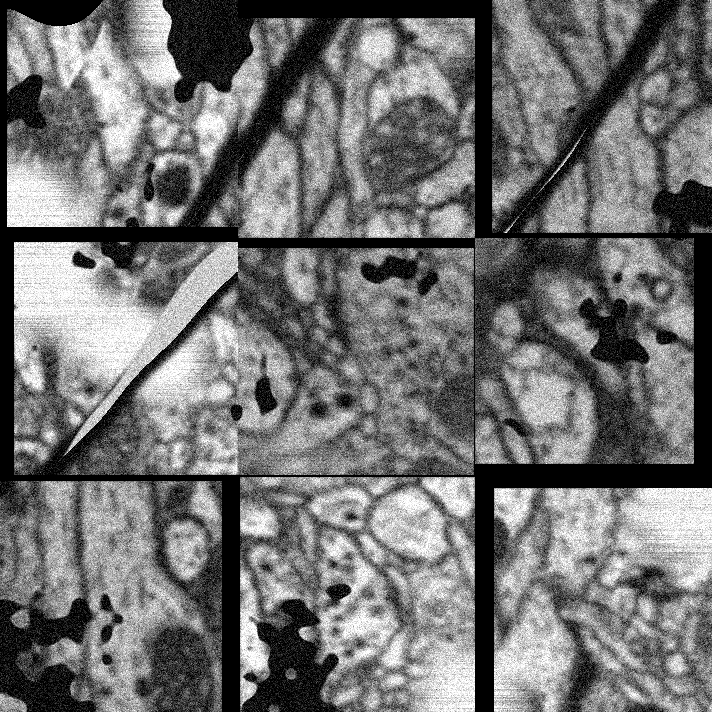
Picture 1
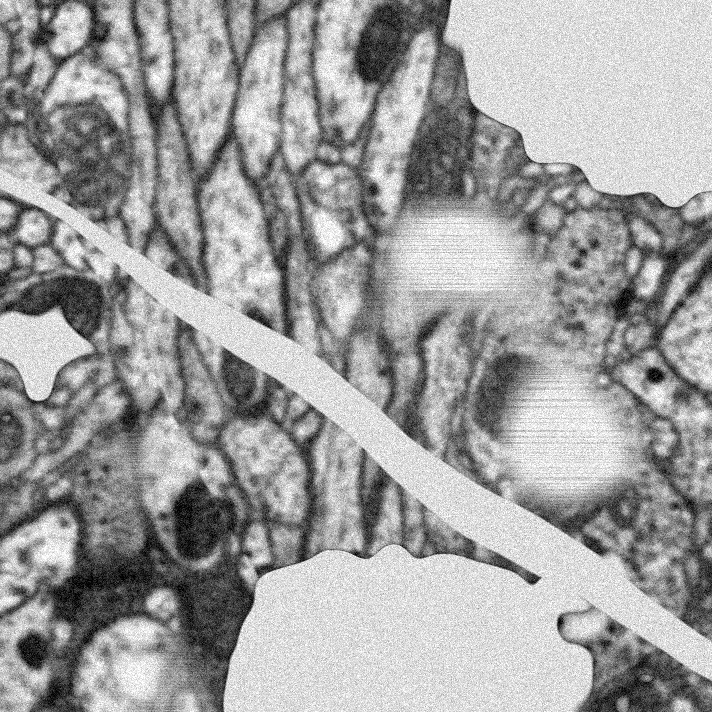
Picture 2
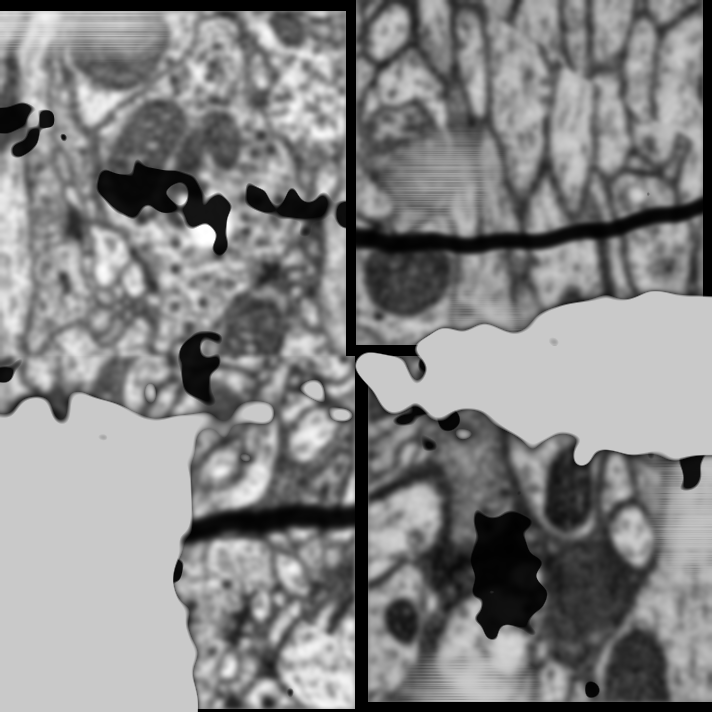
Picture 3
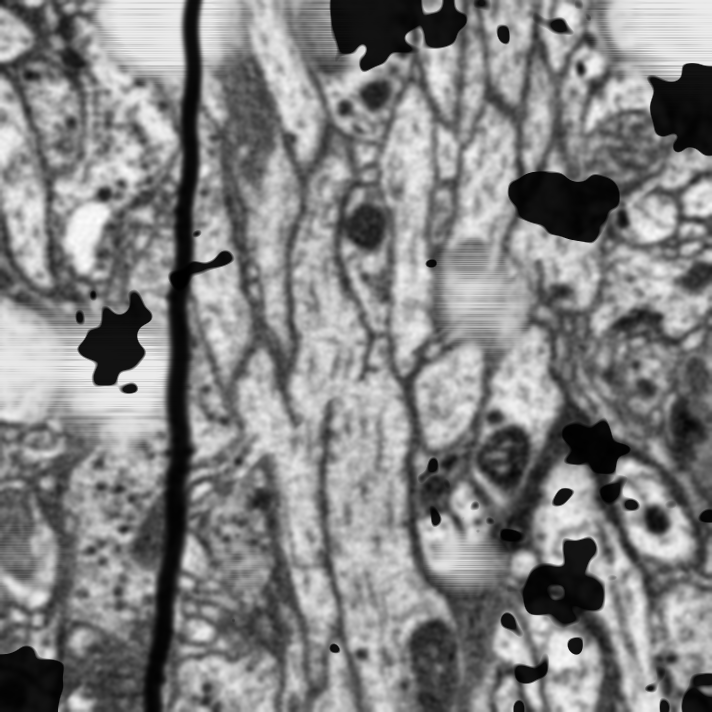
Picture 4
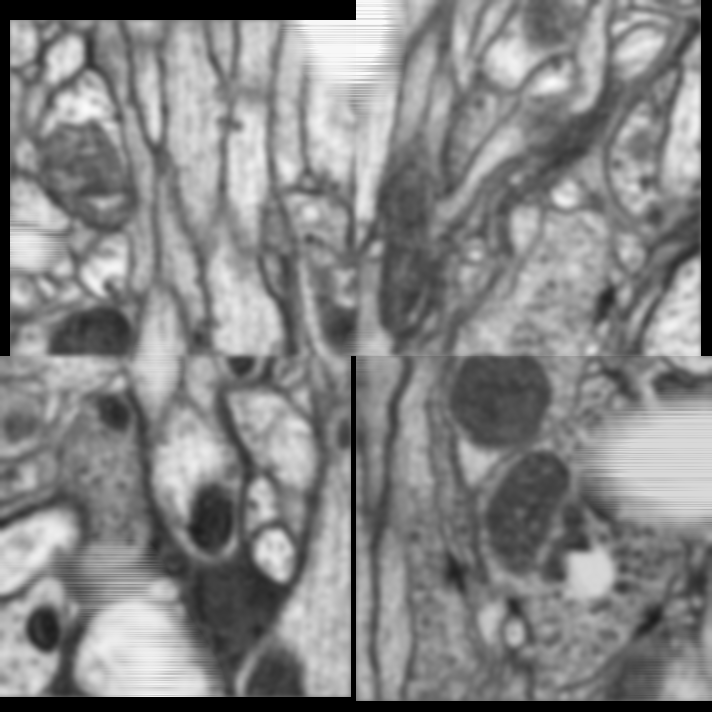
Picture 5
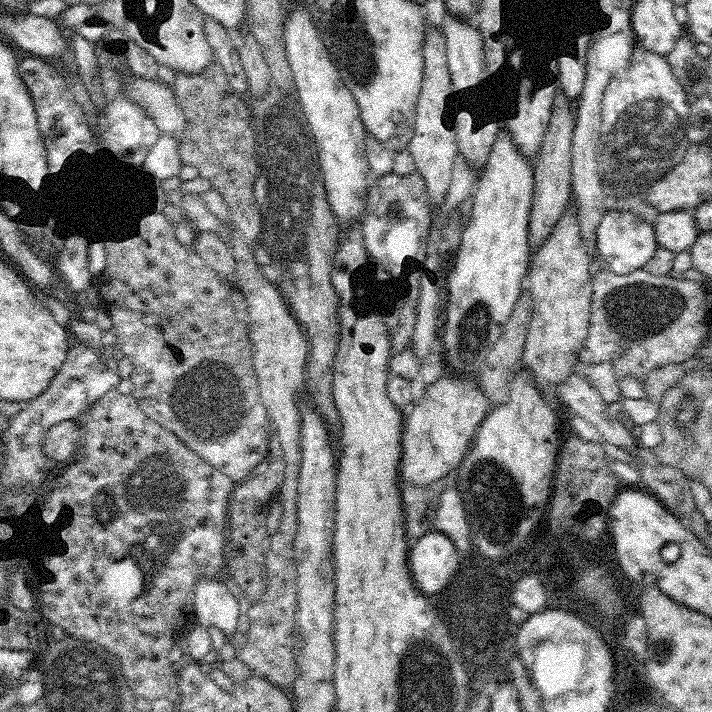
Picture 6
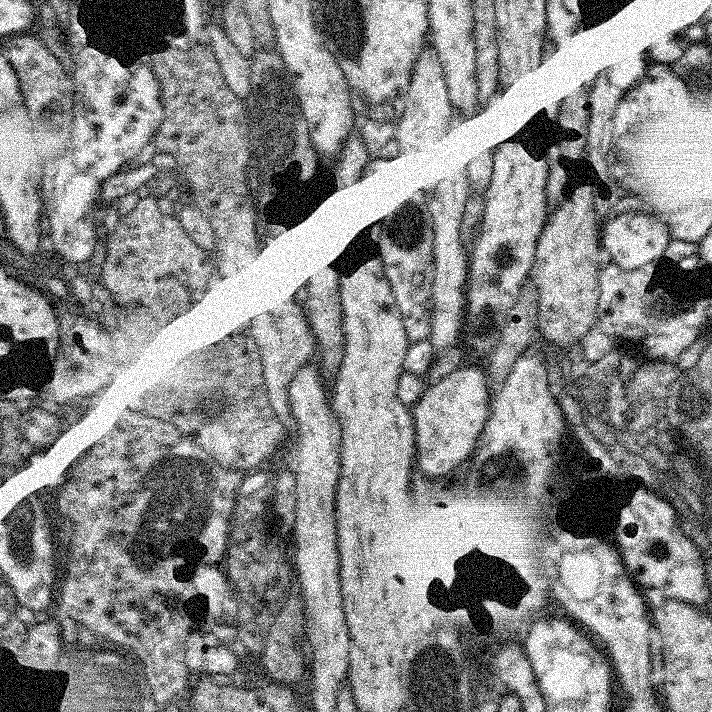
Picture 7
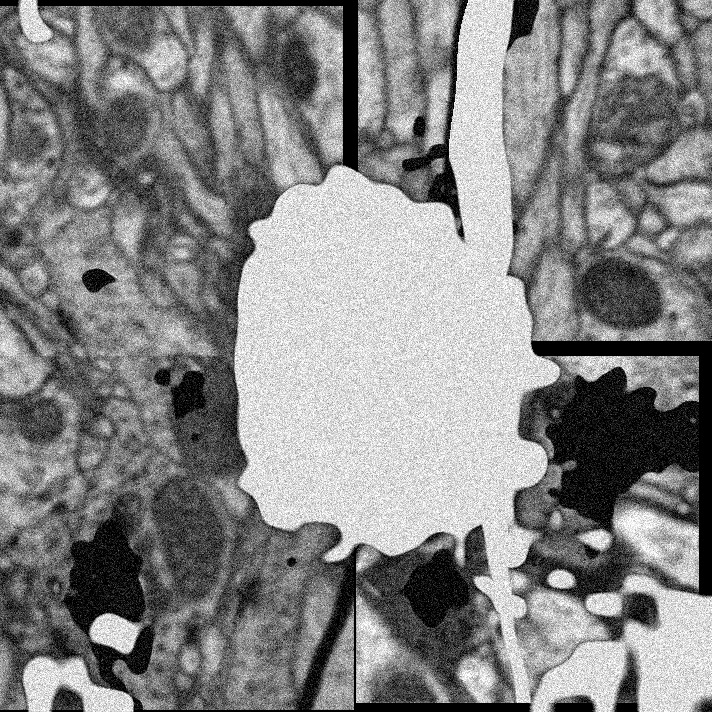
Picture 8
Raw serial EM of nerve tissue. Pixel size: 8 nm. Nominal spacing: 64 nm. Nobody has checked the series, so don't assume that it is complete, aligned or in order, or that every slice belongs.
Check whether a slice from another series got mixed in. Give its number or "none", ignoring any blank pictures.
none

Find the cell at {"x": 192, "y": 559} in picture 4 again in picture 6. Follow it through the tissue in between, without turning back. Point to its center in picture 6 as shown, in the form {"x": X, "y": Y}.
{"x": 215, "y": 607}

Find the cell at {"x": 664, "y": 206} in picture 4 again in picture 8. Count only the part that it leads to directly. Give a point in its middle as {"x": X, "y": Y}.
{"x": 609, "y": 225}

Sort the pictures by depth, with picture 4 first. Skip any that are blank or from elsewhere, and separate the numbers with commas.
4, 7, 1, 6, 2, 3, 5, 8

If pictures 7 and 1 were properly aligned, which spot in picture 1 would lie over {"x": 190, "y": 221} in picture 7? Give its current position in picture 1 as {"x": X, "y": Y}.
{"x": 443, "y": 273}

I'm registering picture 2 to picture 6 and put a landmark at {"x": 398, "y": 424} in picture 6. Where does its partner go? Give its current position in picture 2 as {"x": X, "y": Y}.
{"x": 308, "y": 454}

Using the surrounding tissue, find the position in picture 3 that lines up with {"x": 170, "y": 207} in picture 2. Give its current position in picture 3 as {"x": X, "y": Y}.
{"x": 491, "y": 209}

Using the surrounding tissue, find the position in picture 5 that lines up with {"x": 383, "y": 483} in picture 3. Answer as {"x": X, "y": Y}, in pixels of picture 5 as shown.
{"x": 24, "y": 501}

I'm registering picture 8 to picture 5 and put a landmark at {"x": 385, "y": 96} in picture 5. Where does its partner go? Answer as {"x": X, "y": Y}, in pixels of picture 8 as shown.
{"x": 268, "y": 95}

